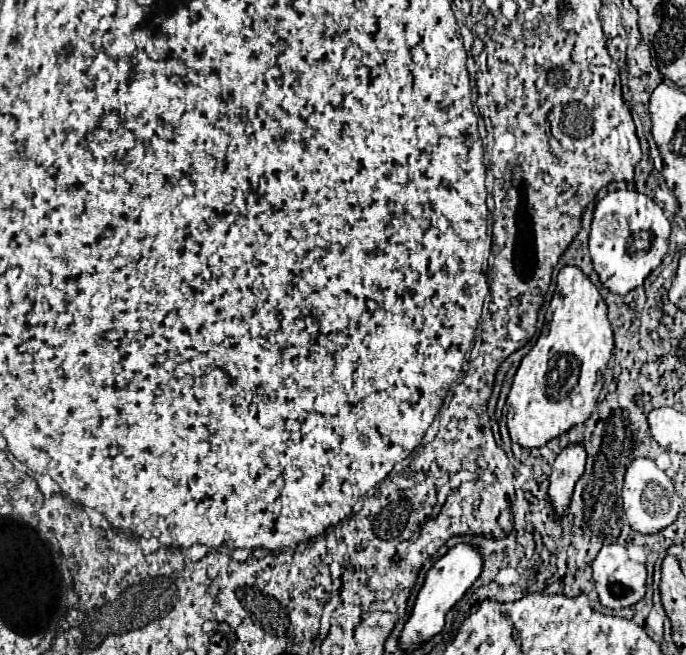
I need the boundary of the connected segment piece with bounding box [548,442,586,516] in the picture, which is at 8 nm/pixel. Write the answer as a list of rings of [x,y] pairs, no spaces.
[[[582,442],[570,444],[558,454],[552,466],[550,492],[548,492],[556,516],[562,516],[566,512],[574,484],[582,476],[584,466],[586,466],[586,446],[582,446]]]

